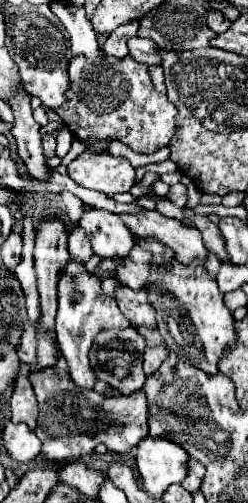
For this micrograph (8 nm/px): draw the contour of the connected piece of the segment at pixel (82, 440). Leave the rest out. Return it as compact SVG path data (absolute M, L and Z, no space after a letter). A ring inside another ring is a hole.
M60 356L58 364L50 370L30 374L34 394L40 404L40 414L54 414L56 430L62 430L56 438L42 444L42 454L50 462L78 460L94 452L94 446L100 442L114 454L128 454L140 440L148 436L148 402L146 392L138 390L128 396L104 396L94 390L78 388L66 368L66 360ZM58 408L60 412L52 412Z

